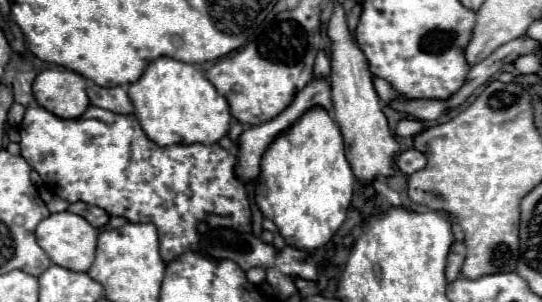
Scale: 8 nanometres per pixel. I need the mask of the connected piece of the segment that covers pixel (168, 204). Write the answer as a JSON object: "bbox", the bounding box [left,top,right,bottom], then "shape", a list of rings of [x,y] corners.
{"bbox":[19,105,253,263],"shape":[[[39,105],[27,107],[27,113],[19,125],[19,133],[23,159],[41,175],[45,187],[53,195],[69,203],[83,201],[87,205],[101,207],[109,213],[109,217],[125,217],[131,223],[153,223],[159,231],[159,251],[165,263],[187,251],[203,253],[197,225],[209,215],[229,217],[229,227],[237,233],[253,231],[247,189],[235,173],[239,159],[219,143],[159,147],[145,135],[135,115],[117,115],[93,105],[79,119],[61,119]]]}

